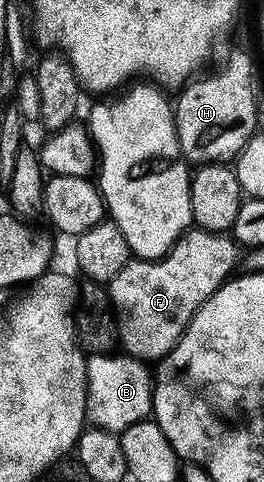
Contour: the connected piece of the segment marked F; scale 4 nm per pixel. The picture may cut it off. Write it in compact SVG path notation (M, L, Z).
M198 227L192 228L178 243L171 252L160 261L140 261L132 259L113 279L109 286L111 301L115 304L114 316L118 322L118 332L121 338L122 348L130 356L144 362L162 362L171 356L179 345L179 340L187 333L191 320L199 314L199 309L208 299L216 293L222 285L232 280L235 269L235 249L237 245L230 236L219 233L206 233Z

